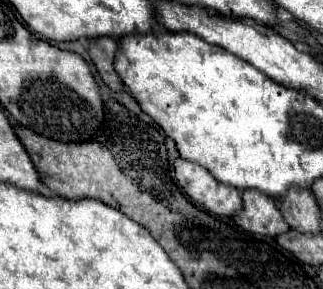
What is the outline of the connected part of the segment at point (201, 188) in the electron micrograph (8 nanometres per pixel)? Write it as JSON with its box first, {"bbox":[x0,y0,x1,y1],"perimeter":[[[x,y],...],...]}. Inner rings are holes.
{"bbox":[175,158,241,216],"perimeter":[[[183,158],[175,160],[175,178],[179,186],[209,212],[219,216],[231,216],[241,210],[241,192],[233,186],[221,184],[211,176],[211,172],[197,162],[187,162]]]}

